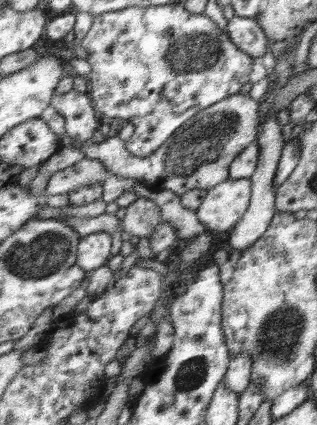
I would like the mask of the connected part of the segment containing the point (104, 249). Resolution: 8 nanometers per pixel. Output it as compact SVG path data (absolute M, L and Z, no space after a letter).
M100 232L81 241L79 248L79 264L89 272L95 272L113 257L113 235L108 232Z

